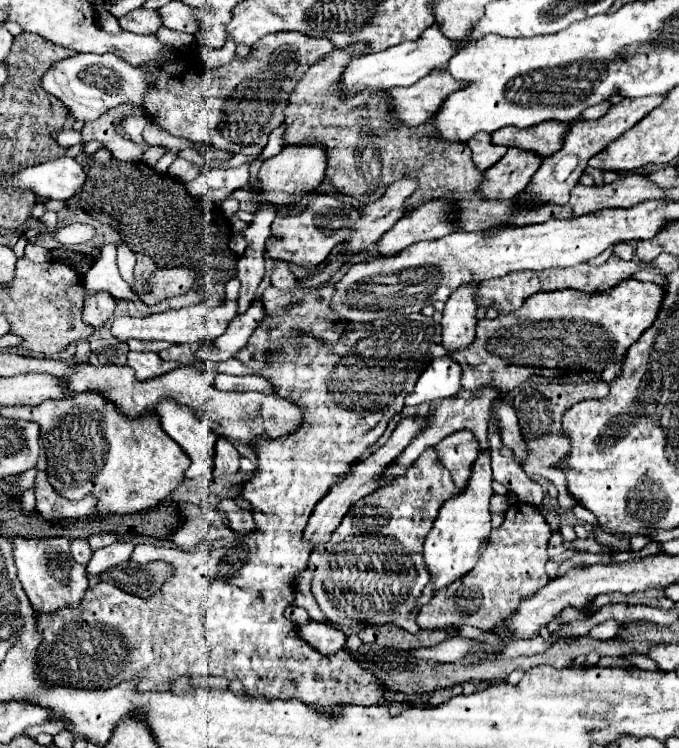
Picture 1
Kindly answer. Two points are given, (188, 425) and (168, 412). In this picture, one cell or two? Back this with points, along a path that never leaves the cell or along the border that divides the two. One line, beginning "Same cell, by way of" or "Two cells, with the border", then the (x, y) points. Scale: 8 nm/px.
Same cell, by way of (178, 419)

